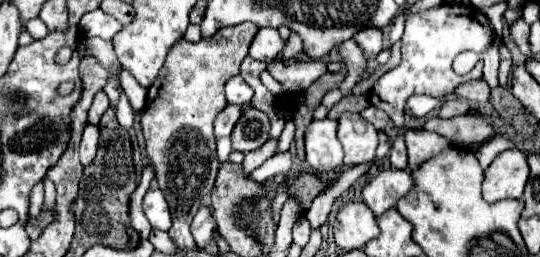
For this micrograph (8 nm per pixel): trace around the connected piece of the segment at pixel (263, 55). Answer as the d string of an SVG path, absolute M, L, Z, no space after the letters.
M259 28L257 36L251 42L249 56L255 58L255 60L269 62L269 60L273 60L273 58L277 58L281 54L283 46L285 46L285 42L281 40L277 30L273 30L273 28Z

